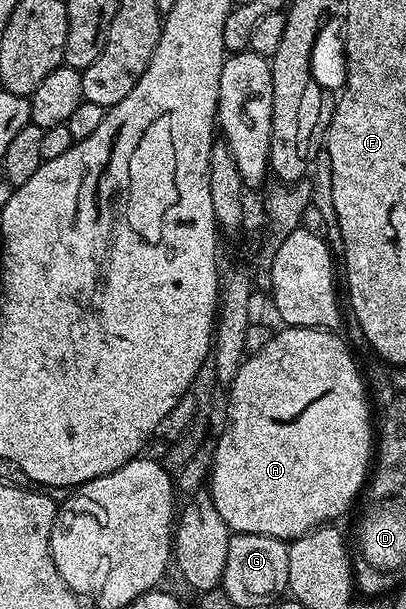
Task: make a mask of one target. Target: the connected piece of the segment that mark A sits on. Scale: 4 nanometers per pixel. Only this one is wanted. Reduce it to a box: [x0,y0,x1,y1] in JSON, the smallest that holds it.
[209,327,373,539]

